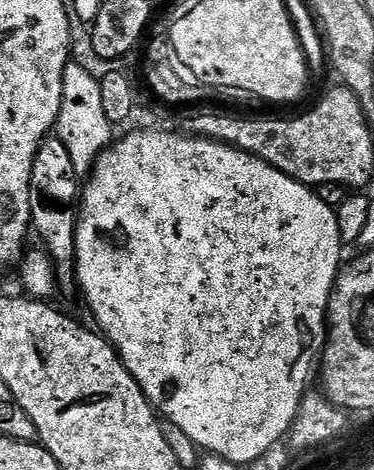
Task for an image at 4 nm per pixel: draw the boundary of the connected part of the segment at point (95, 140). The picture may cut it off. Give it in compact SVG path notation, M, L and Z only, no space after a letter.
M69 61L63 71L62 106L59 108L54 134L69 151L77 177L82 178L89 174L97 157L113 143L112 132L114 126L106 118L106 110L103 109L99 77L90 74L75 61Z

